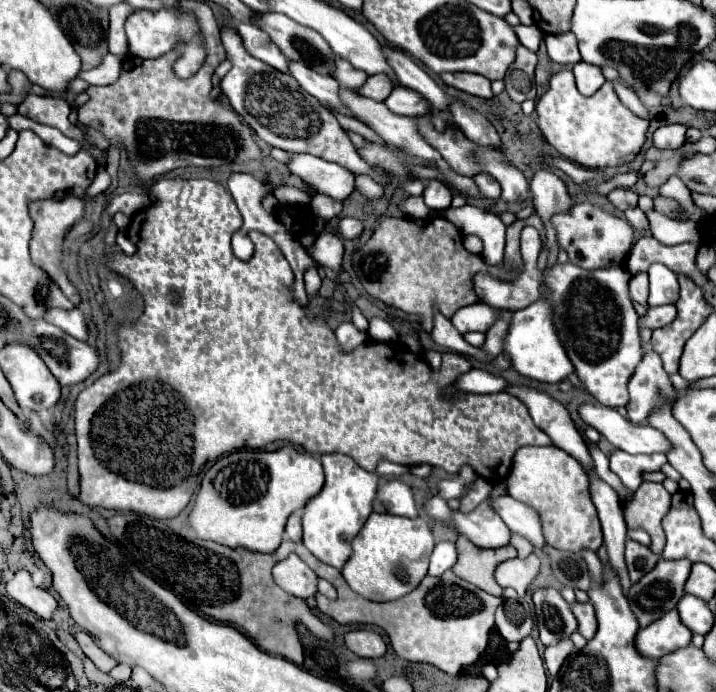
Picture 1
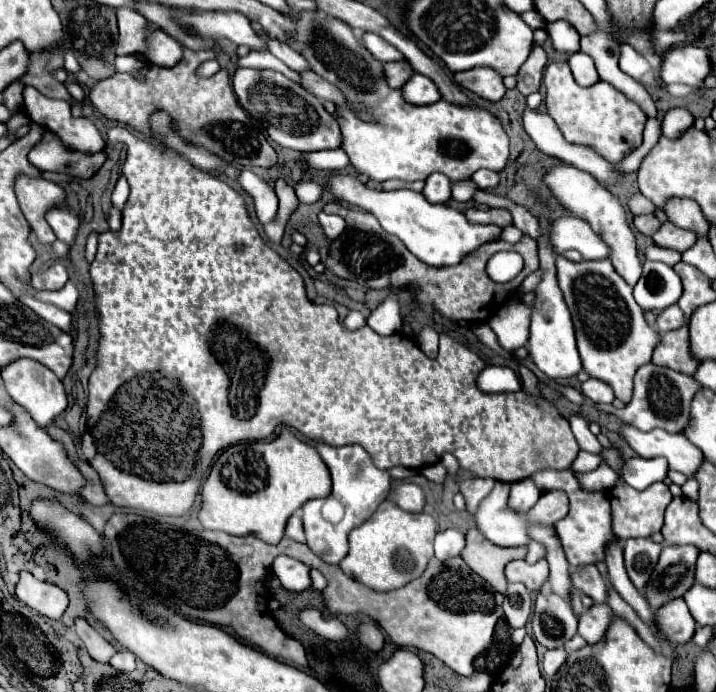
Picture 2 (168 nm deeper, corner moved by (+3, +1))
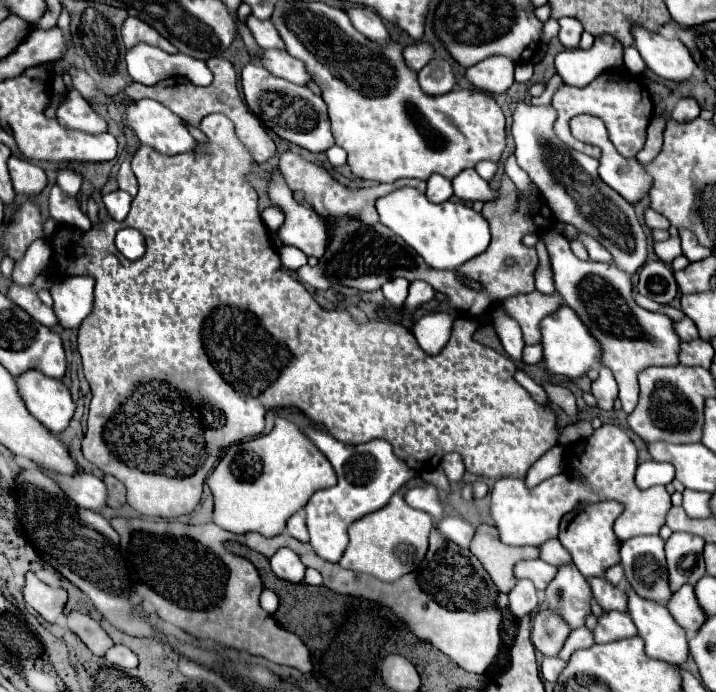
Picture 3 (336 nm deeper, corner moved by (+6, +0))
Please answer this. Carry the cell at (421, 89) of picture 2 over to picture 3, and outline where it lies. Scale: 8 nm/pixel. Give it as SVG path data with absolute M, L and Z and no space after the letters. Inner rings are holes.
M433 58L421 72L419 72L419 84L423 92L431 96L447 94L457 86L457 78L453 74L453 68L447 60Z

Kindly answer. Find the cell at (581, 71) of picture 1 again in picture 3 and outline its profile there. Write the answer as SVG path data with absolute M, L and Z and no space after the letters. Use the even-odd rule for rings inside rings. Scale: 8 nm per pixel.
M609 34L595 38L589 50L563 50L555 56L555 68L569 86L585 86L615 66L623 66L623 46Z

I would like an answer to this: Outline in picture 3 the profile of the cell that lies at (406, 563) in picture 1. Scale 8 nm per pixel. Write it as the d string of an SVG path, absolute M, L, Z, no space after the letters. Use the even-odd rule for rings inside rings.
M395 494L387 506L383 506L377 512L371 512L357 522L349 524L349 546L341 558L341 566L371 574L383 582L395 582L403 574L409 574L421 564L425 552L427 552L427 540L429 530L433 526L433 520L427 512L411 508L401 494Z

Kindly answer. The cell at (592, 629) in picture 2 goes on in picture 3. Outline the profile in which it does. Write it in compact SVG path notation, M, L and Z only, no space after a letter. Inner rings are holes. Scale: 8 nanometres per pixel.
M605 612L599 618L599 624L593 630L593 634L595 634L597 644L605 644L605 642L637 636L637 628L627 612Z

